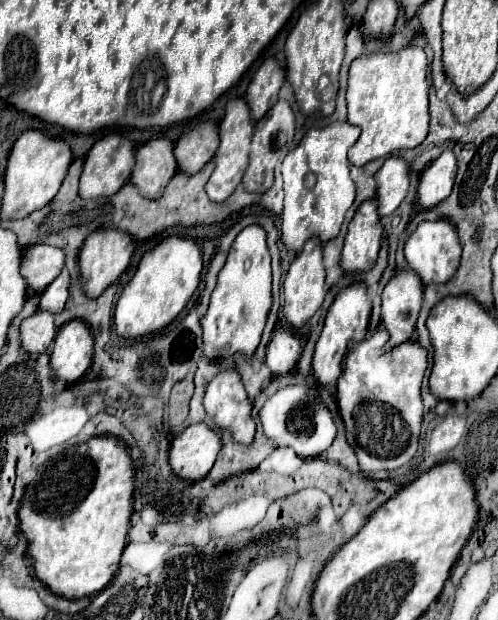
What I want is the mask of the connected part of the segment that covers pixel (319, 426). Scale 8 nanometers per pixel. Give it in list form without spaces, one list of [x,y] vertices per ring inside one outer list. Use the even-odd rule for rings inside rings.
[[[289,384],[279,388],[273,396],[267,398],[259,412],[259,420],[263,426],[263,432],[267,438],[275,440],[277,446],[289,446],[297,452],[301,458],[313,458],[319,456],[323,450],[327,450],[335,438],[335,424],[333,418],[321,402],[321,394],[317,386],[309,384]],[[299,412],[299,414],[297,414]]]

